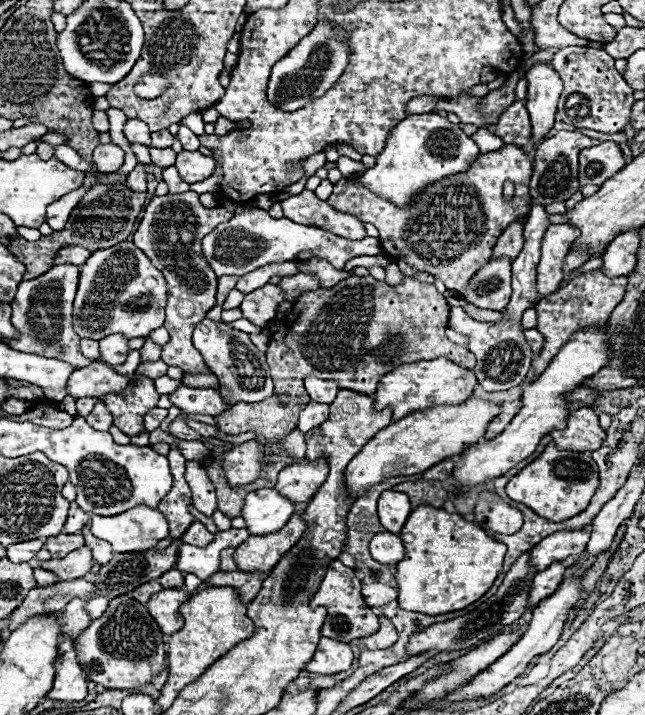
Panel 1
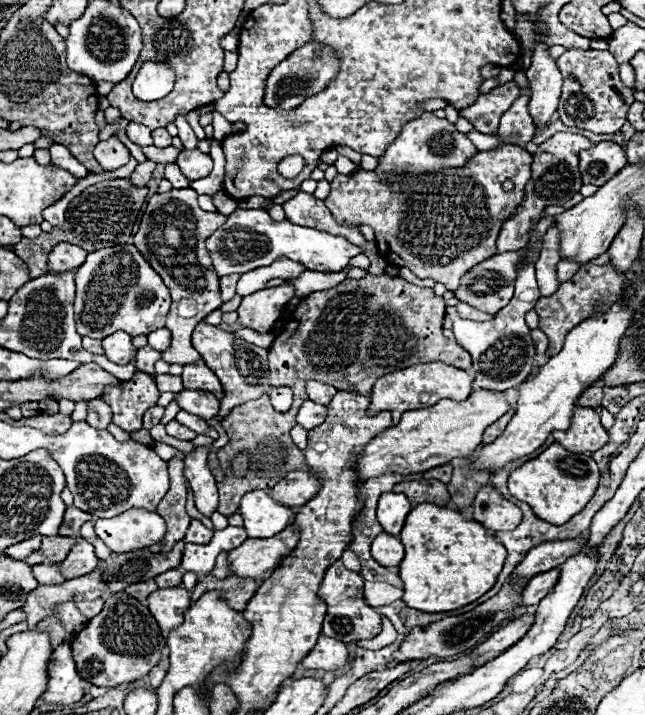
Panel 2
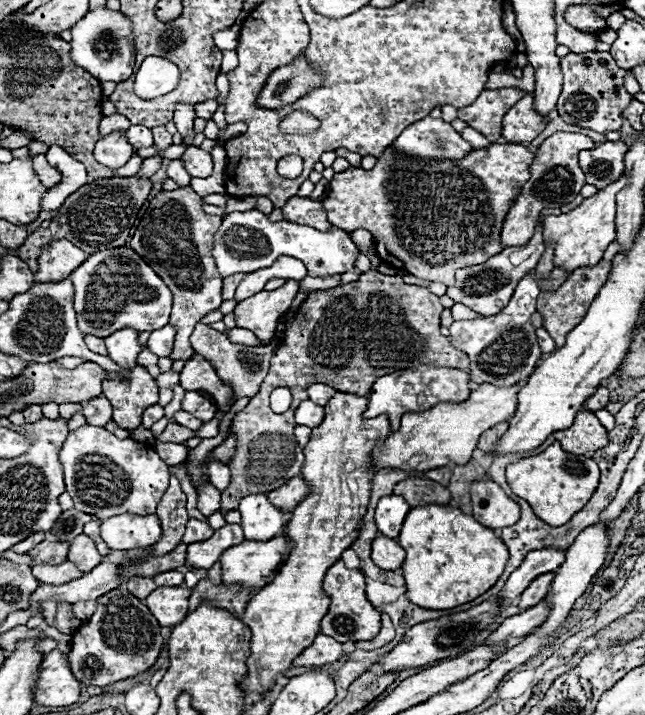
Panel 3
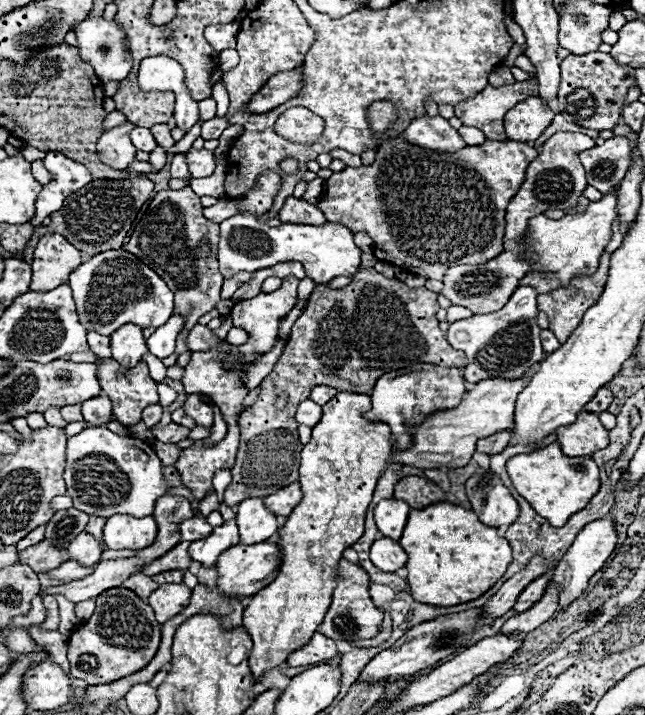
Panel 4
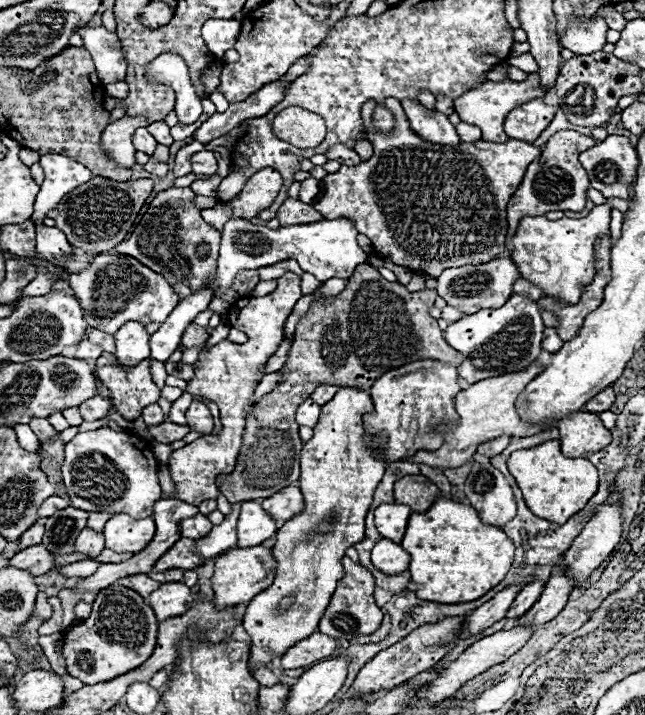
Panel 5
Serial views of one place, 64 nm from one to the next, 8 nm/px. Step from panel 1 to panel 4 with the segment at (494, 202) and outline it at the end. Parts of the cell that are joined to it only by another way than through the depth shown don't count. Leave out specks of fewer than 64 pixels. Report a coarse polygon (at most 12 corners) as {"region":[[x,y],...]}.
{"region":[[398,134],[318,208],[378,260],[442,280],[502,252],[538,152]]}

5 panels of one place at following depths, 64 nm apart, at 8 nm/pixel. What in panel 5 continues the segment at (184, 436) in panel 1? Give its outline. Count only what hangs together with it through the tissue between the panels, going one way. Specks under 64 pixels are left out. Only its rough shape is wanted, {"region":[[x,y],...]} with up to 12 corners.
{"region":[[162,422],[150,426],[154,442],[172,444],[182,440],[190,428],[182,424]]}

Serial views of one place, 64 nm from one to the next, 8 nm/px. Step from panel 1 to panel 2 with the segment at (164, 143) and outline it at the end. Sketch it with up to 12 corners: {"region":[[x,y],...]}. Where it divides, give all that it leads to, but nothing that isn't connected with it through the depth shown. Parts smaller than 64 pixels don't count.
{"region":[[164,128],[152,130],[154,146],[172,146],[172,136]]}

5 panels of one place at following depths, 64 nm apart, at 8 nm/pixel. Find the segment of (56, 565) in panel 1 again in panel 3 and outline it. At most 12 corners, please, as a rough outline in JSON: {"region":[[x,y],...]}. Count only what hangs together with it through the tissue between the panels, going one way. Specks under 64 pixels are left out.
{"region":[[80,534],[70,544],[68,560],[82,572],[98,566],[94,540]]}

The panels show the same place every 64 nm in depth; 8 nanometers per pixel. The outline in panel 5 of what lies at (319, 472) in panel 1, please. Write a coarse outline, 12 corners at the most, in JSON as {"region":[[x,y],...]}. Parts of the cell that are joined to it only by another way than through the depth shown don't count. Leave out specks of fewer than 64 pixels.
{"region":[[288,486],[262,508],[278,524],[302,512],[298,486]]}

